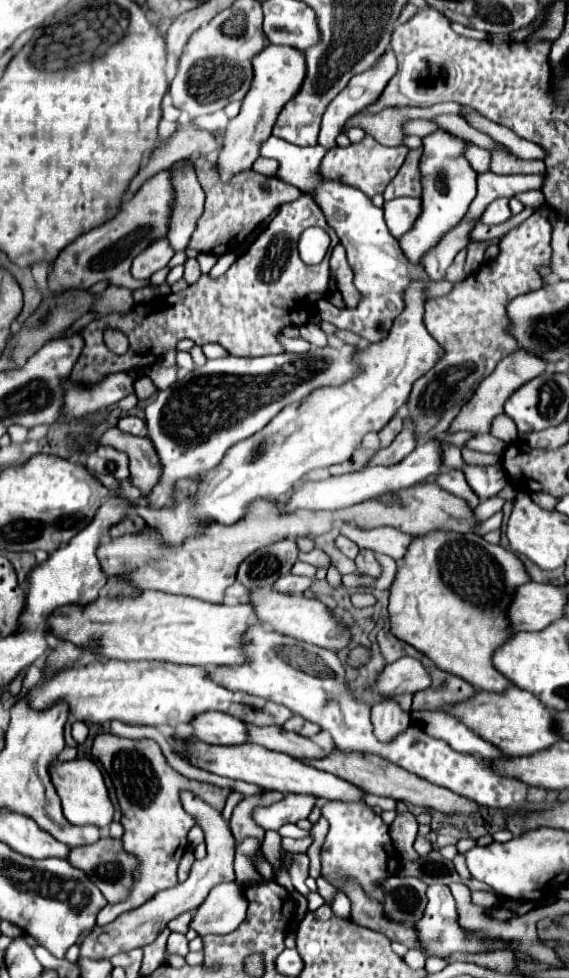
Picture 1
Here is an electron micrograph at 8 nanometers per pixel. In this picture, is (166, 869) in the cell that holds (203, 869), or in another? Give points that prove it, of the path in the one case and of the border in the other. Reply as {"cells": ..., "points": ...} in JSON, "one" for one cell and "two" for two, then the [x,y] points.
{"cells":"two","points":[[108,924],[118,918],[120,914],[139,908],[148,900],[151,900],[158,892],[172,888],[172,886],[176,886],[179,883]]}

